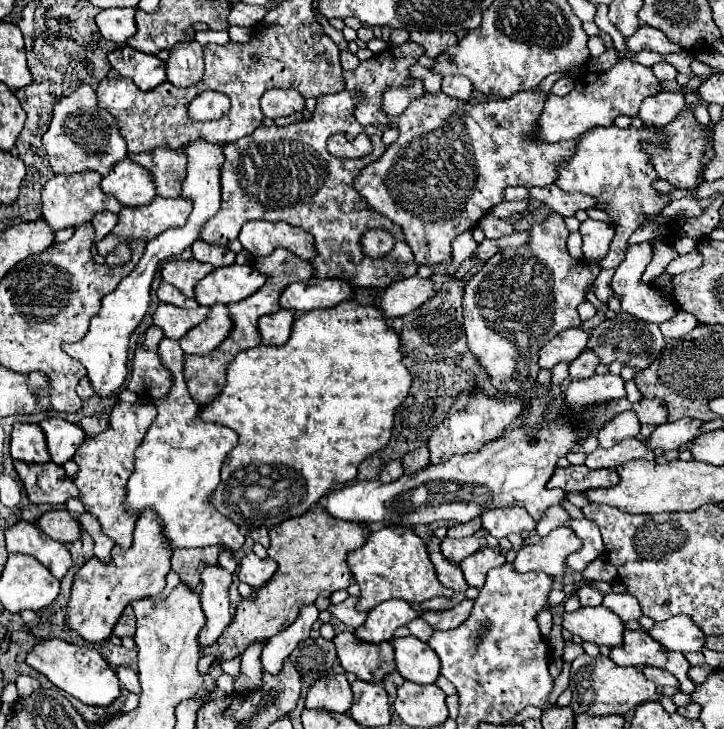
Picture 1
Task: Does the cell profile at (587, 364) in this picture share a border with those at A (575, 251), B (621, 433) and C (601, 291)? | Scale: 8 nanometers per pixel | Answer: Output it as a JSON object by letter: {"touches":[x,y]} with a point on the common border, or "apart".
{"A":"apart","B":"apart","C":"apart"}

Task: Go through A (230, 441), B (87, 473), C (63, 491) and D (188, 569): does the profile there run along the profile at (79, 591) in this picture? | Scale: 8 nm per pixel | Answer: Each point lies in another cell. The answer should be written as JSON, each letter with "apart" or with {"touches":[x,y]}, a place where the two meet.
{"A":{"touches":[161,522]},"B":{"touches":[132,537]},"C":"apart","D":{"touches":[169,560]}}

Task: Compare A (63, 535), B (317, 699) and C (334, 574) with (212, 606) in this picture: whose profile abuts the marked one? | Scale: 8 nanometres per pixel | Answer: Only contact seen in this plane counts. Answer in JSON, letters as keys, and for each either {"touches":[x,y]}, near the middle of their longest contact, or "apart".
{"A":"apart","B":"apart","C":{"touches":[220,634]}}

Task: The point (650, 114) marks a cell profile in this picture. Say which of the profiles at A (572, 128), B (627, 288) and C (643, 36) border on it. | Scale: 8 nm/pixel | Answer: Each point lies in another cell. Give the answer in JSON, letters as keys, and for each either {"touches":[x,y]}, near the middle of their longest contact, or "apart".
{"A":{"touches":[647,97]},"B":"apart","C":"apart"}

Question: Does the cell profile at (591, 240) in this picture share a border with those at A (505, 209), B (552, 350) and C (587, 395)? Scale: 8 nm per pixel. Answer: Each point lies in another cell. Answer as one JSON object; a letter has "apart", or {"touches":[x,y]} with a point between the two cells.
{"A":"apart","B":"apart","C":"apart"}

